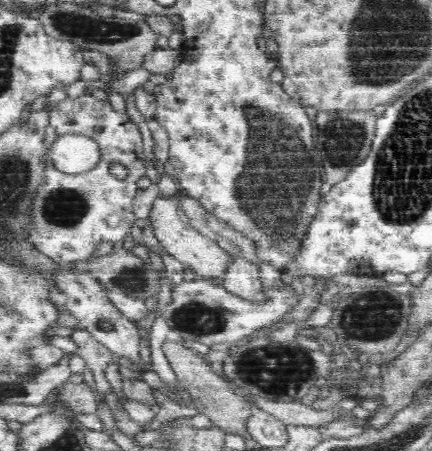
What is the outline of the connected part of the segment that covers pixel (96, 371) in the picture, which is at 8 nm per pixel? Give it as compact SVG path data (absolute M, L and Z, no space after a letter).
M76 328L70 338L78 345L78 355L86 361L86 367L94 374L95 393L100 397L109 394L111 385L105 378L105 370L107 365L115 360L115 355L106 346L97 342L86 330Z

